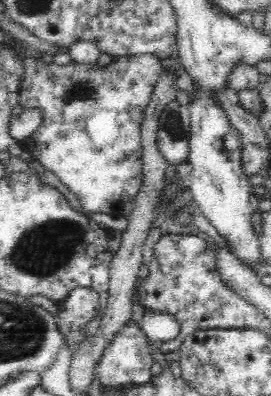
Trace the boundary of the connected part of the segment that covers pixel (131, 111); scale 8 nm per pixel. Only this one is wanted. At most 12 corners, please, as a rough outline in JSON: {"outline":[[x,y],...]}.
{"outline":[[23,59],[28,143],[82,211],[125,214],[162,60]]}

